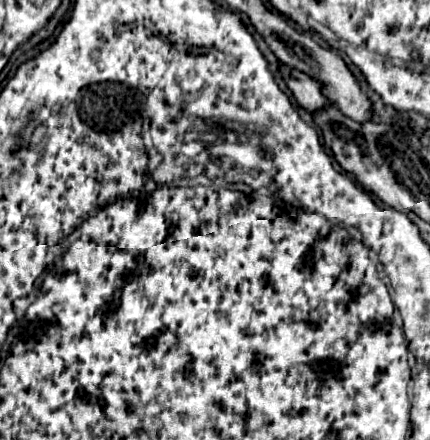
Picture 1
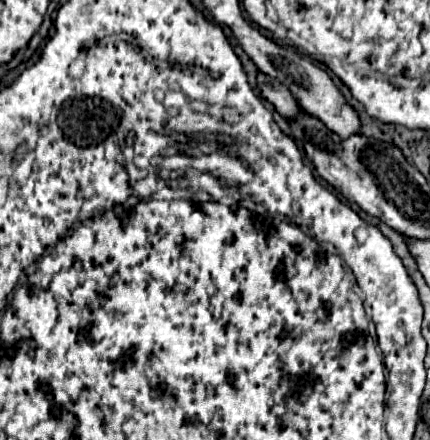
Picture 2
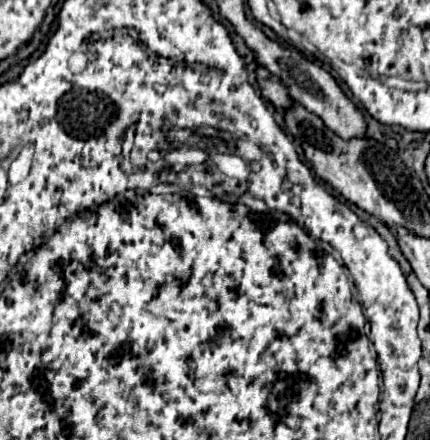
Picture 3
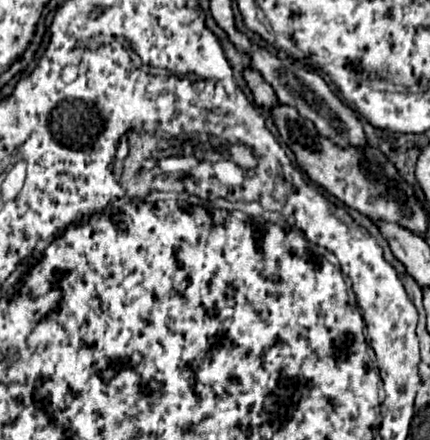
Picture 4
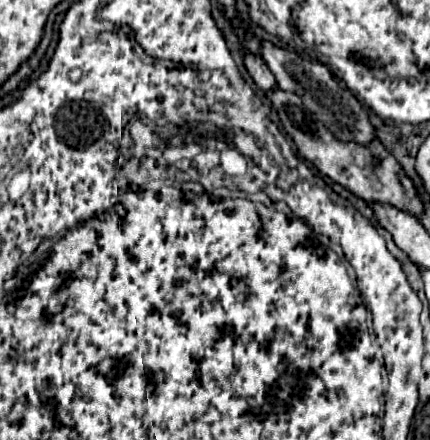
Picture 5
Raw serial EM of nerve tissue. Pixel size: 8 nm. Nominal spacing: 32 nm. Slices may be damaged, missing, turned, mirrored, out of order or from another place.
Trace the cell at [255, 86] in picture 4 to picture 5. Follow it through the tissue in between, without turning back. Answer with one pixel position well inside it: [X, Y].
[260, 71]

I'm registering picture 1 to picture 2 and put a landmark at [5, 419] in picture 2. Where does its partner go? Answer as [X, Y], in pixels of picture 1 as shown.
[29, 401]

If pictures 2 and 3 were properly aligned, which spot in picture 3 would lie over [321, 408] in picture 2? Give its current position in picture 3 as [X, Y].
[315, 407]

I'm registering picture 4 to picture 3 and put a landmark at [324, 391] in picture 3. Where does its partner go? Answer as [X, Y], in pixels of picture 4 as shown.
[325, 395]

